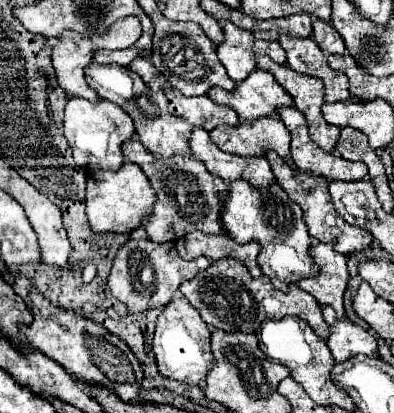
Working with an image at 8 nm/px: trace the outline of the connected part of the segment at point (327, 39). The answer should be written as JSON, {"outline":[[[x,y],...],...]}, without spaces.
{"outline":[[[315,18],[313,20],[313,38],[315,38],[315,42],[319,42],[319,48],[325,54],[343,54],[345,52],[343,38],[329,22]]]}

